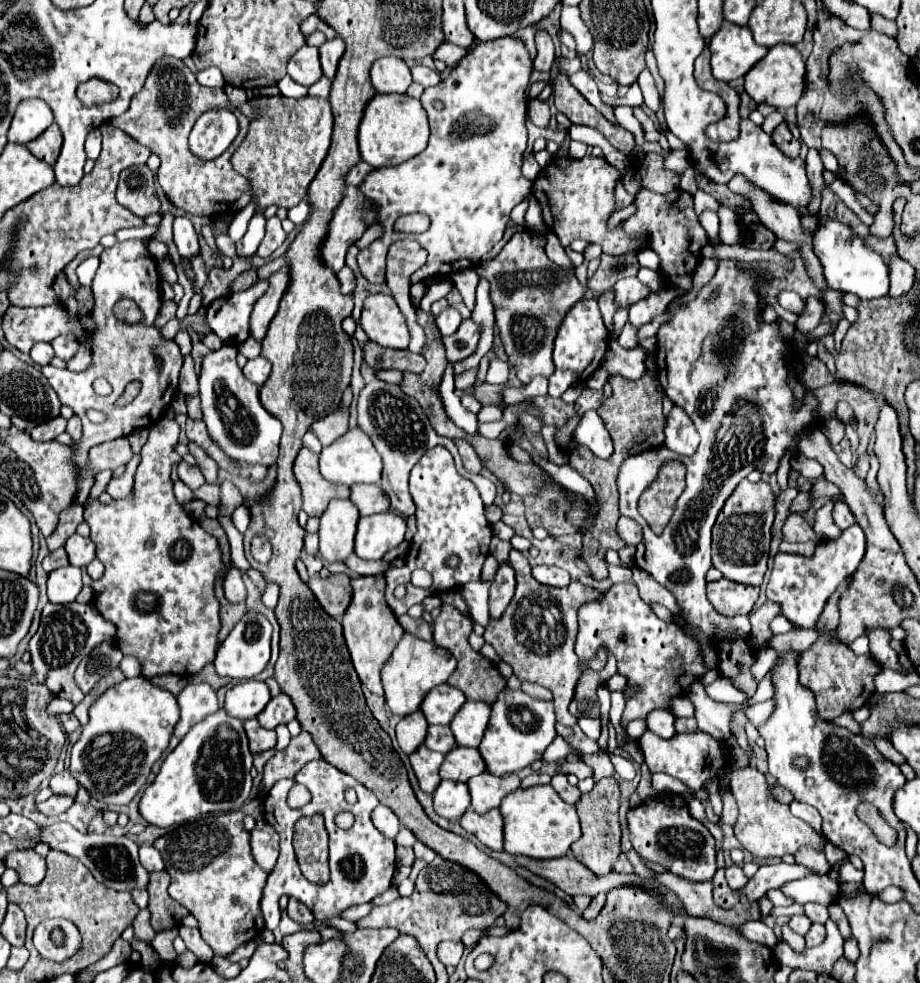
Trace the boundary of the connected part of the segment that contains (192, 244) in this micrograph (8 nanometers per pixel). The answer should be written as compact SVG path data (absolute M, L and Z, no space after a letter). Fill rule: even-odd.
M175 217L173 241L175 241L181 257L187 257L187 259L199 257L199 253L201 253L199 237L197 237L197 231L195 231L193 223L187 217Z

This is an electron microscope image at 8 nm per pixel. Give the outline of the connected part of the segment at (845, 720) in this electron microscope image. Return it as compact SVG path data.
M842 713L833 722L836 725L847 727L852 733L860 733L860 724L853 719L852 713Z

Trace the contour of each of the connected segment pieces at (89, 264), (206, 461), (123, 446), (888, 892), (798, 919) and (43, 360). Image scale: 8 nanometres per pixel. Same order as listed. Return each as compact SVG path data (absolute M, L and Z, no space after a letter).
M87 257L87 259L77 267L77 277L79 277L79 281L85 281L85 285L91 285L97 267L99 267L99 257Z
M189 449L189 451L191 451L191 455L197 459L199 469L201 469L201 473L203 473L205 481L207 481L207 483L215 483L215 481L217 481L217 471L219 471L217 463L215 463L203 449Z
M121 437L113 443L103 443L91 449L89 453L89 461L93 471L103 471L103 469L117 469L119 465L129 463L133 457L131 445L127 441L127 437Z
M889 886L879 895L879 897L885 903L895 903L903 900L904 893L899 887Z
M793 915L791 921L789 921L789 927L791 927L795 933L805 935L805 933L809 931L809 927L811 927L811 921L809 921L809 917L805 917L805 915Z
M37 343L37 345L33 347L33 351L31 351L31 359L33 359L37 365L41 365L41 367L49 365L53 357L55 357L55 353L53 353L51 343Z

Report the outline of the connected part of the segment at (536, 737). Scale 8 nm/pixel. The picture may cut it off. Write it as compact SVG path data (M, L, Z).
M505 687L497 701L491 705L491 719L485 729L483 741L477 747L487 771L493 775L505 775L515 773L533 761L541 759L545 749L553 743L553 739L559 735L555 729L555 711L551 701L541 701L531 695L527 695L521 689L509 689Z

